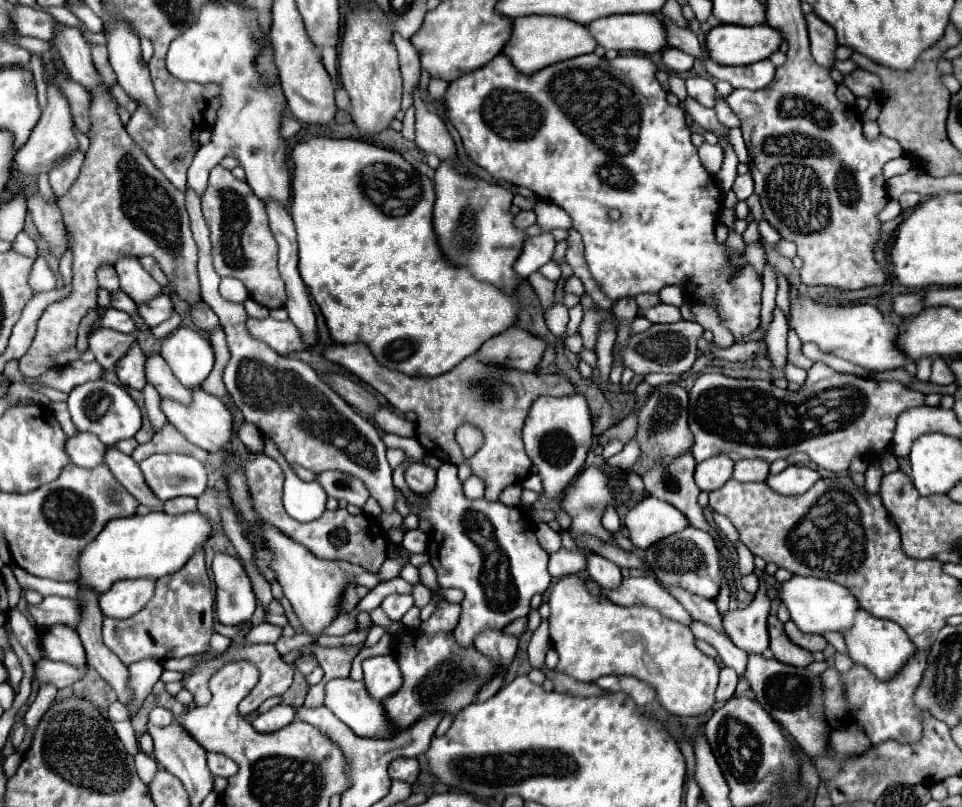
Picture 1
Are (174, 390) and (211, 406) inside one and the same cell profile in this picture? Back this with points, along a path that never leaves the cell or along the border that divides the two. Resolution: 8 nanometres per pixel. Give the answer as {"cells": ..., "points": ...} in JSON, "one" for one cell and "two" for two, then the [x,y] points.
{"cells":"two","points":[[162,398],[173,399],[173,401],[183,403],[183,405],[188,405],[192,401],[192,391],[190,389]]}

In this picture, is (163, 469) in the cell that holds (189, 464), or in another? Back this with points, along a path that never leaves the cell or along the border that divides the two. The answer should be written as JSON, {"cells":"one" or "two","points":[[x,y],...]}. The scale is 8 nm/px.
{"cells":"one","points":[[176,467]]}

